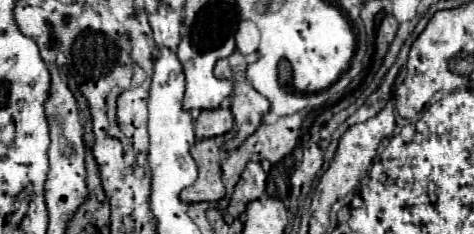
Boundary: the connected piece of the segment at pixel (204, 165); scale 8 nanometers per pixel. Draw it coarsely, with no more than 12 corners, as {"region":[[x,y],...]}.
{"region":[[222,138],[198,140],[190,154],[198,180],[182,202],[216,202],[226,190],[220,174]]}

